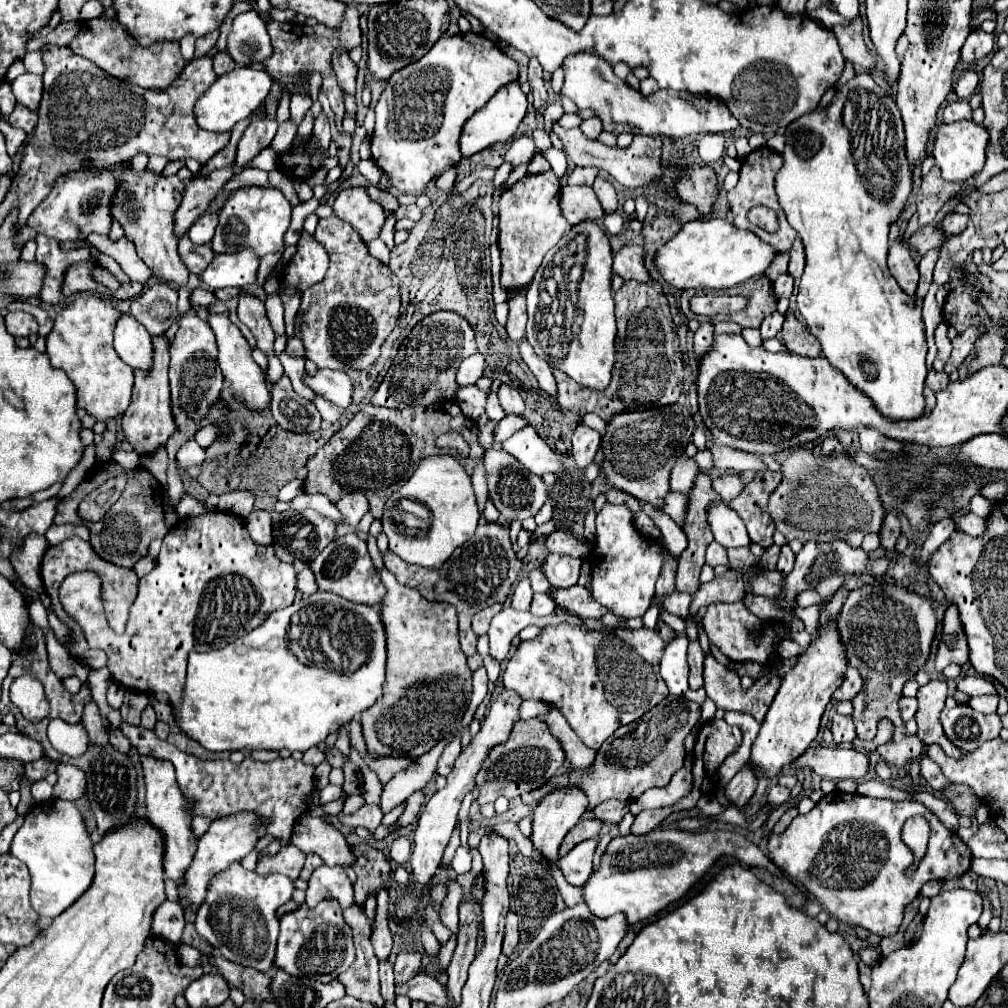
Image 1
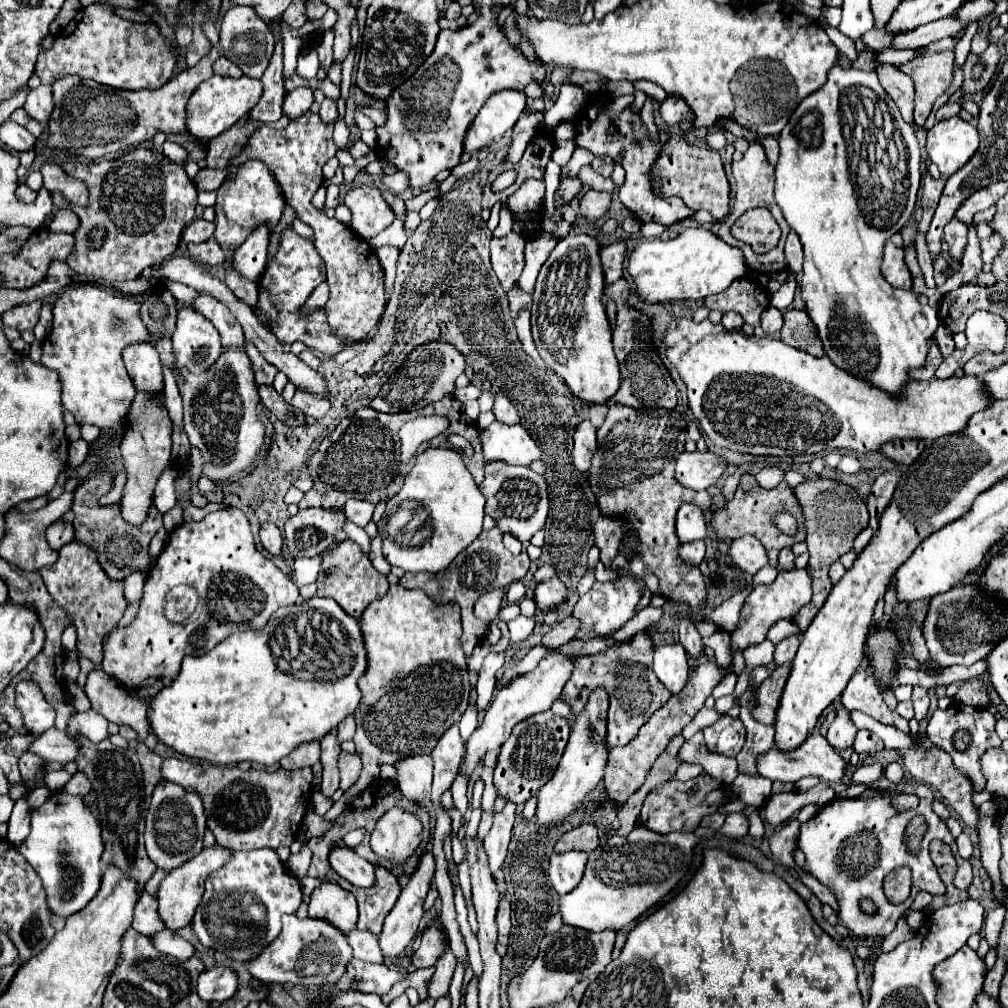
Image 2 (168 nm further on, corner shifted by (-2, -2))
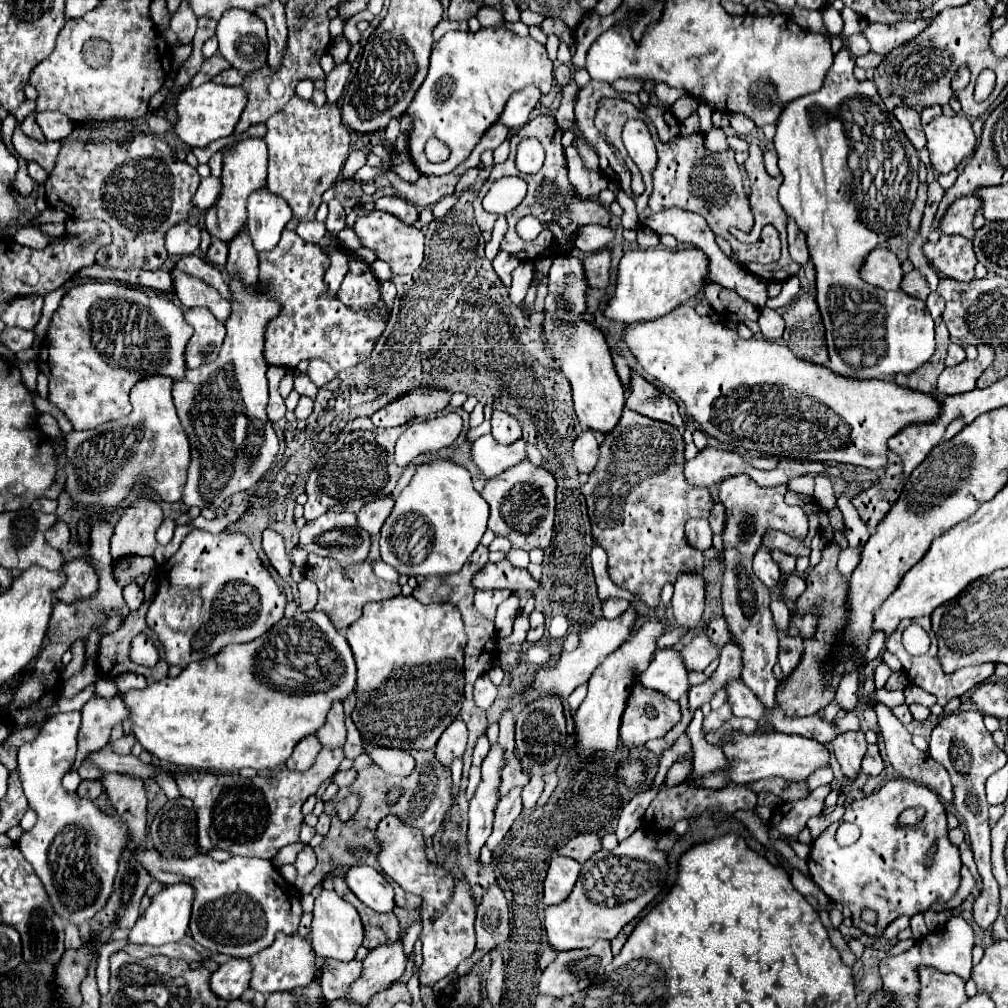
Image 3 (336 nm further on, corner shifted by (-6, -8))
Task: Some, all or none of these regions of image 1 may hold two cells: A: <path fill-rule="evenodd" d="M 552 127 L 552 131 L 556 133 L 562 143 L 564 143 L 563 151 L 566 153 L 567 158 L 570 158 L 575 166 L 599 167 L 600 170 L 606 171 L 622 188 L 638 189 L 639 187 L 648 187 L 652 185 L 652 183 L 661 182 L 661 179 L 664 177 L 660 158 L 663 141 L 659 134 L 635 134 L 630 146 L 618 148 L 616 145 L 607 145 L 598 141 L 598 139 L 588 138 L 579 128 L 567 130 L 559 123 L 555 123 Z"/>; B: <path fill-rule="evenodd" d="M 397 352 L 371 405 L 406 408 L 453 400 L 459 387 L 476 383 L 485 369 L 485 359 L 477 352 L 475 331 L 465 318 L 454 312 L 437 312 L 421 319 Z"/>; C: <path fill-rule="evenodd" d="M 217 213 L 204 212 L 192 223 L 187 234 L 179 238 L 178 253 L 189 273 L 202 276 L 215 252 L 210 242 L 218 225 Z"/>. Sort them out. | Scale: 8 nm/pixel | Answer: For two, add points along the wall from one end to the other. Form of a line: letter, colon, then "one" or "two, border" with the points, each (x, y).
A: one
B: two, border (477, 353), (467, 356), (457, 366), (455, 378), (459, 386)
C: two, border (187, 234), (186, 236), (195, 244), (208, 244)

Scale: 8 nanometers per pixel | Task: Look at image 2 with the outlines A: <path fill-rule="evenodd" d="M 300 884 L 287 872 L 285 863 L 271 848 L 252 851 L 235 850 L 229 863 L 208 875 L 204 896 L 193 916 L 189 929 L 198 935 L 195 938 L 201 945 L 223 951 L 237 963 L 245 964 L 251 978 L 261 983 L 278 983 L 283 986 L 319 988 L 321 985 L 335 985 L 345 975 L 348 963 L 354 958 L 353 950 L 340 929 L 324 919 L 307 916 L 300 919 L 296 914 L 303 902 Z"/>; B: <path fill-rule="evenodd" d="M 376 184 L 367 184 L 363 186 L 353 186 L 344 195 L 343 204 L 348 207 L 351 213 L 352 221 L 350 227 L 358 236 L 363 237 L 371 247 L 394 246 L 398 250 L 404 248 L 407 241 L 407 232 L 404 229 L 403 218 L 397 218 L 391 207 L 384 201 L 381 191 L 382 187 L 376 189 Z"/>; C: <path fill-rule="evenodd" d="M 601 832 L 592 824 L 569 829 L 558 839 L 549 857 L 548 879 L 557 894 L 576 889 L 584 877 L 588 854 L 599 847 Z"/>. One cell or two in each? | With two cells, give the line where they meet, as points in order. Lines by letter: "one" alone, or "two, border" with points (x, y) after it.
A: two, border (294, 914), (286, 913), (281, 918), (281, 928), (277, 935), (255, 958), (244, 963)
B: two, border (396, 218), (382, 230), (367, 240)
C: two, border (554, 852), (581, 850), (588, 853)

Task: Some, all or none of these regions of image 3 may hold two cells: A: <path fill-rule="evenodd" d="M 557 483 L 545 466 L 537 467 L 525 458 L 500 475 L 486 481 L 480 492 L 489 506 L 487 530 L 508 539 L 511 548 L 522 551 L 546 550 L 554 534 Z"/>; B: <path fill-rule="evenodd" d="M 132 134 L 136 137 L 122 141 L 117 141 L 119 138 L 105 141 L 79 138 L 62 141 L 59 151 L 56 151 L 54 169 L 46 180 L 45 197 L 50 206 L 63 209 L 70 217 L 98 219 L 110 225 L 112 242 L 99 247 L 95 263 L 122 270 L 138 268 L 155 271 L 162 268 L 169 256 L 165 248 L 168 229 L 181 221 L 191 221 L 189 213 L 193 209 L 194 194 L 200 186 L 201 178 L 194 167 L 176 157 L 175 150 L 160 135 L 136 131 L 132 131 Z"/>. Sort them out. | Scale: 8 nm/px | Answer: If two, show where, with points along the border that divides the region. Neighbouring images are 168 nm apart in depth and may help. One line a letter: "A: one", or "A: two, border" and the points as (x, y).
A: one
B: one

